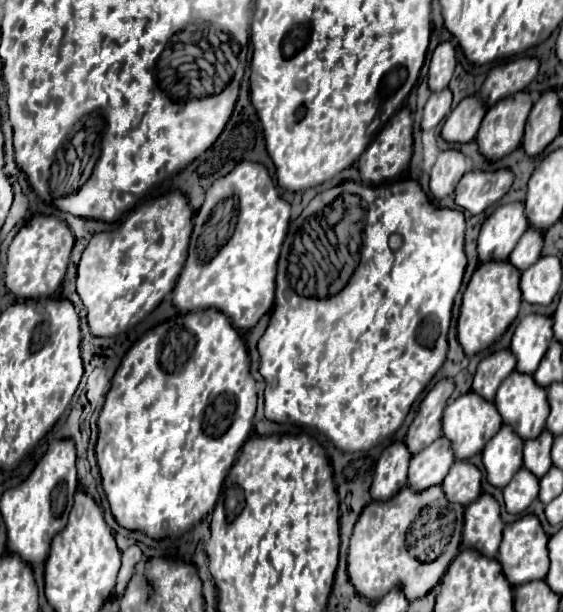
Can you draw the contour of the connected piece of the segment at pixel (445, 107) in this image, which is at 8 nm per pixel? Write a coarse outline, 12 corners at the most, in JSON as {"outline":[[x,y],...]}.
{"outline":[[451,90],[431,92],[421,128],[435,128],[451,110]]}

